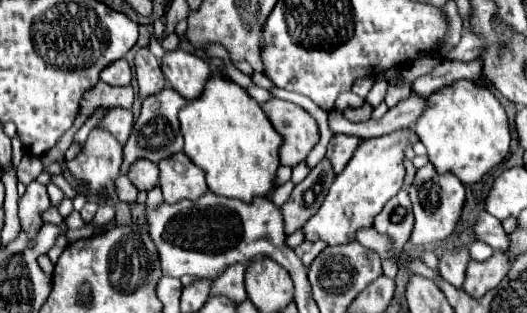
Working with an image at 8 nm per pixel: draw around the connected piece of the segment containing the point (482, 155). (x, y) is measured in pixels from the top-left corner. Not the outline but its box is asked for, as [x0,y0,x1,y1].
[414,81,510,185]

